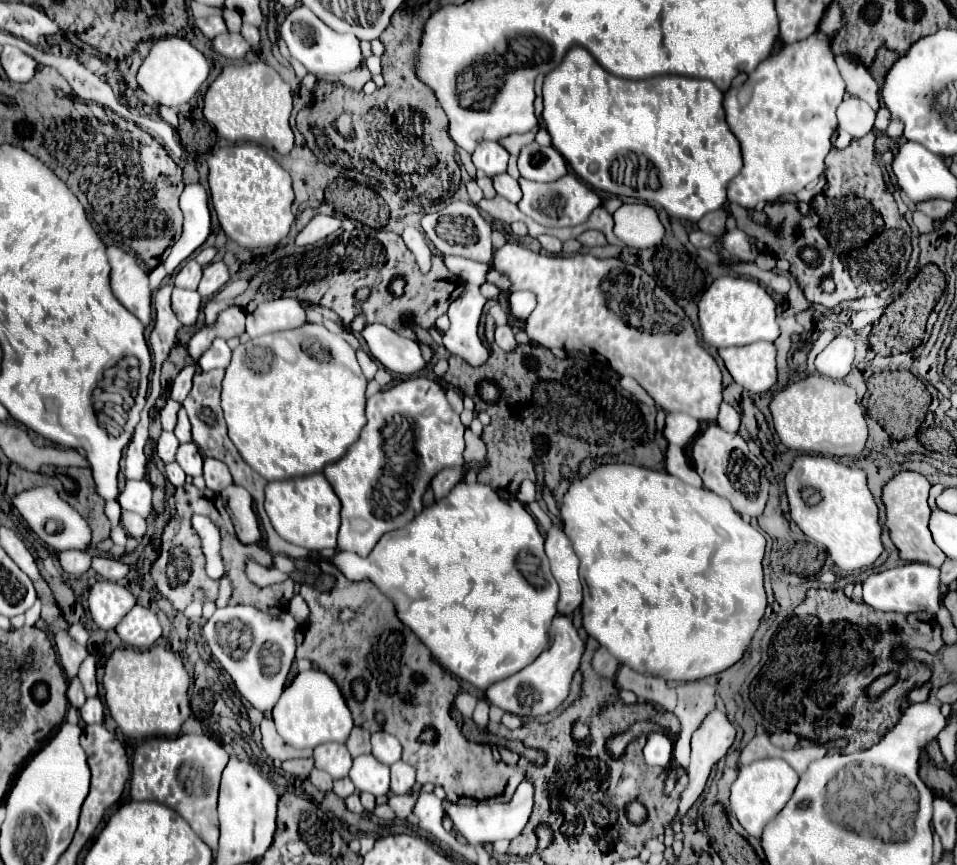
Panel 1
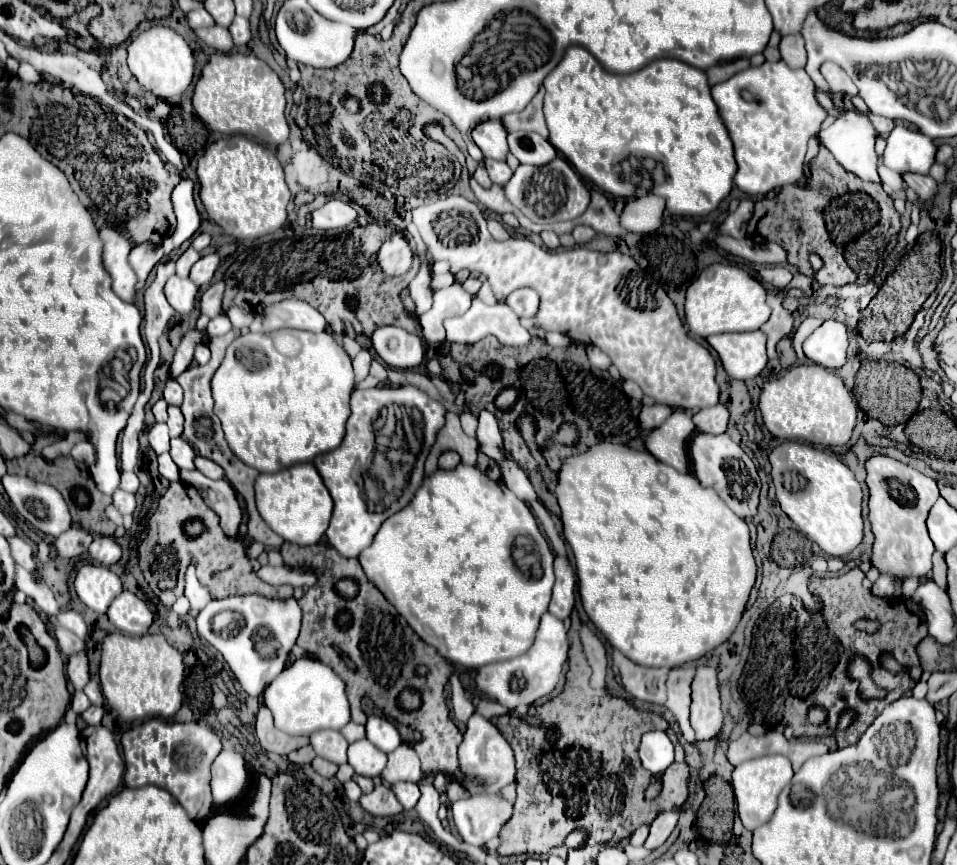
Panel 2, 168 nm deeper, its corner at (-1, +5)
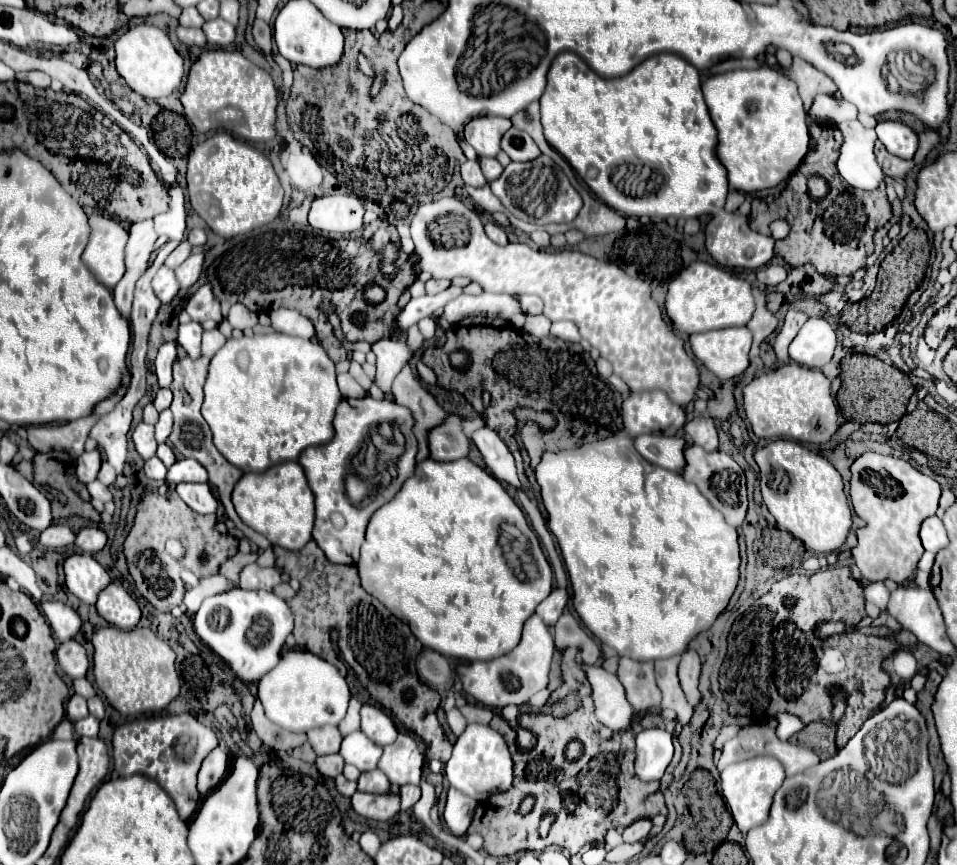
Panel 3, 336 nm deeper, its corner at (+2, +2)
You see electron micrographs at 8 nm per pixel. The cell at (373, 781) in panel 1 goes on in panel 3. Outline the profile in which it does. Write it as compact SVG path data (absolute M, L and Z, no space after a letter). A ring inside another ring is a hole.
M363 731L349 733L341 745L341 757L345 763L355 765L359 771L373 771L381 759L381 747L369 741Z

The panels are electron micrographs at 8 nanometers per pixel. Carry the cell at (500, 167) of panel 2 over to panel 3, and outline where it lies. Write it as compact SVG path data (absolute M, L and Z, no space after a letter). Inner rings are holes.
M483 157L483 159L479 159L479 163L481 163L483 175L485 175L485 179L487 179L489 183L491 183L491 181L495 181L497 177L501 177L501 173L503 173L503 167L501 167L501 163L499 163L497 159Z

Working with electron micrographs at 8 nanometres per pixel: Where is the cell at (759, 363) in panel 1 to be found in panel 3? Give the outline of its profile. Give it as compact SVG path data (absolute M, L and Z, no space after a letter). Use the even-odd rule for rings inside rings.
M747 327L697 333L689 337L693 355L719 379L733 379L751 365L749 351L753 335Z

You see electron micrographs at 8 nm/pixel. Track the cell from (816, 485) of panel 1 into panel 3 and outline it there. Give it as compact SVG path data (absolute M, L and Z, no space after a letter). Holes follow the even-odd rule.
M777 439L777 441L771 441L767 447L759 449L755 453L755 461L761 469L761 495L765 495L763 501L769 513L777 519L779 529L789 531L795 539L803 541L807 549L815 553L825 553L825 555L837 551L847 541L847 535L851 529L851 507L847 503L845 485L839 471L823 455L811 451L801 443Z

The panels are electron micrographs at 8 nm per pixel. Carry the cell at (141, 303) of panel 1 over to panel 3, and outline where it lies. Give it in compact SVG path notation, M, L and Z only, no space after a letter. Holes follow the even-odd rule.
M91 215L89 225L91 237L83 251L83 263L99 283L113 289L125 273L123 249L129 233L111 217Z

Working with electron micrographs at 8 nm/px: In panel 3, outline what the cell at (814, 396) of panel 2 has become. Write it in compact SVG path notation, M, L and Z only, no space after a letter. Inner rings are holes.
M789 363L781 365L775 371L769 371L757 379L753 379L745 389L743 389L743 407L745 415L753 427L753 433L763 439L791 439L797 443L827 443L833 433L839 429L839 409L837 403L831 395L831 381L819 371L819 369L809 369L801 367L799 363Z

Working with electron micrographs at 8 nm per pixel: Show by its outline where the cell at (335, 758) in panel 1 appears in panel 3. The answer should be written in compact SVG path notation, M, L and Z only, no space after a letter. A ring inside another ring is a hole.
M329 725L329 727L319 727L319 729L311 729L307 733L309 737L309 743L313 747L313 751L317 755L331 755L331 753L339 753L339 747L341 747L341 733L337 727Z

